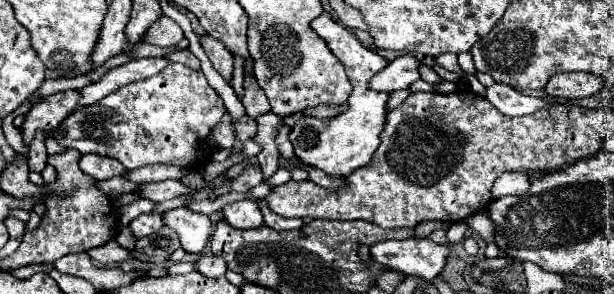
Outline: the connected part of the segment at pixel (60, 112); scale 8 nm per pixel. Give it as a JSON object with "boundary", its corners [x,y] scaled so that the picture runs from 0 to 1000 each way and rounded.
{"boundary":[[[121,303],[98,310],[98,316],[75,330],[75,337],[65,337],[49,371],[39,418],[33,425],[39,493],[46,500],[62,446],[91,439],[91,425],[98,425],[98,412],[104,412],[104,398],[111,398],[111,384],[117,384],[117,357],[124,357],[124,310]]]}

